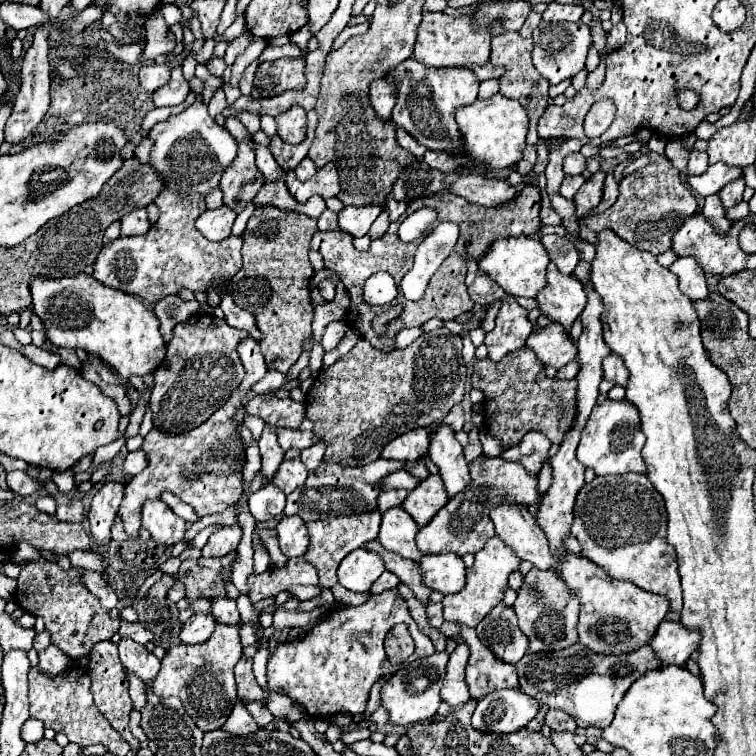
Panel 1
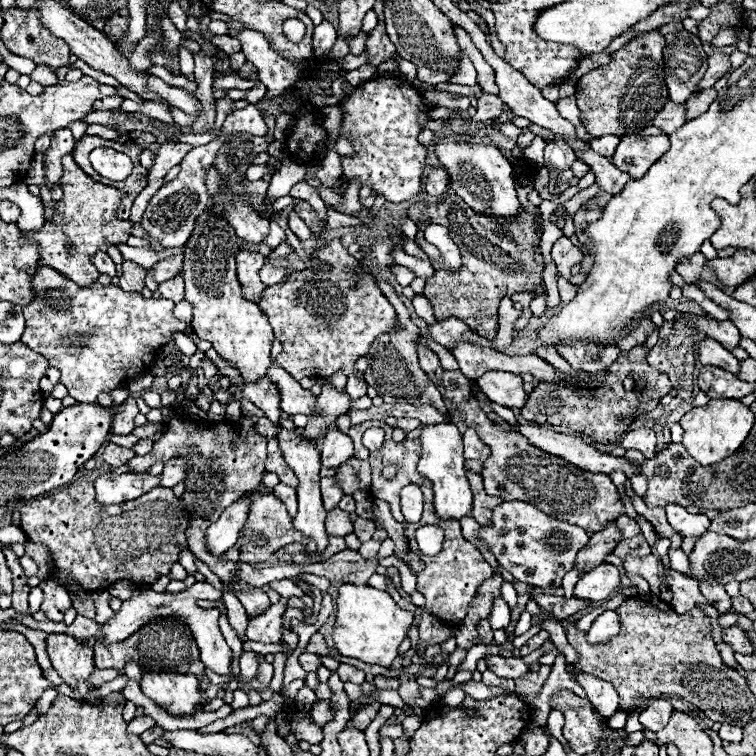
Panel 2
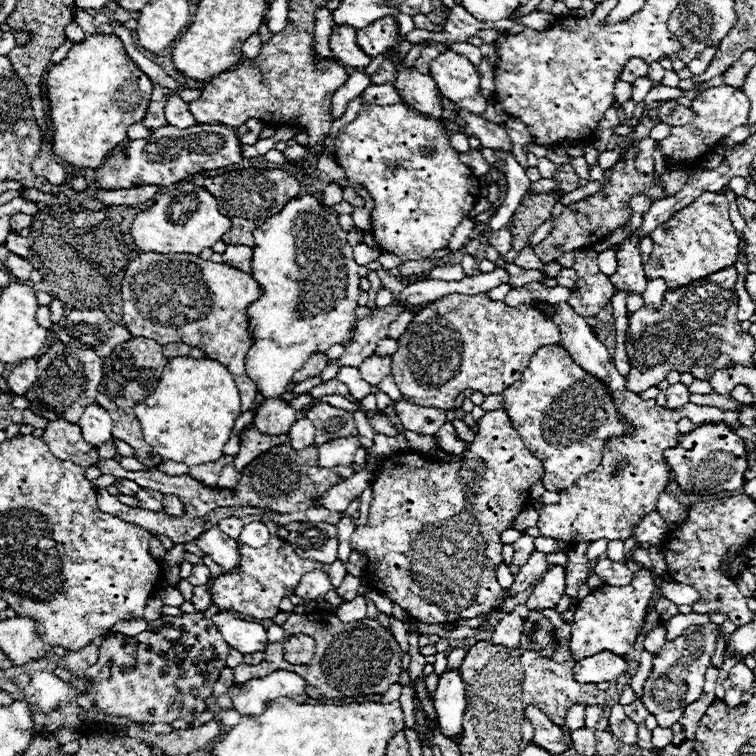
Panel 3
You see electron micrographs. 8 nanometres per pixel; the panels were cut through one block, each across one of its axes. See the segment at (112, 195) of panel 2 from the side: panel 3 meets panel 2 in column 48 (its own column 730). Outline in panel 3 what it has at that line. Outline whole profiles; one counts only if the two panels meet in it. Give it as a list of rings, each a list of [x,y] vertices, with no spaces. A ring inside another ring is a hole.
[[[706,192],[694,204],[676,212],[666,224],[654,230],[654,250],[644,266],[648,278],[664,278],[668,288],[678,288],[690,280],[734,266],[738,258],[738,236],[728,218],[728,200],[722,194]]]

